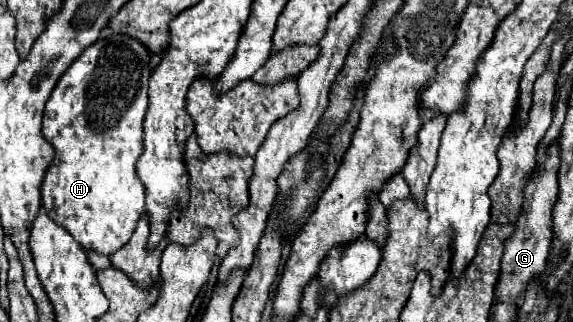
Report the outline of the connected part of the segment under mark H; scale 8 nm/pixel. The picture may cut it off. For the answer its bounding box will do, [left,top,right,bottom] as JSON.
[42,34,152,254]

